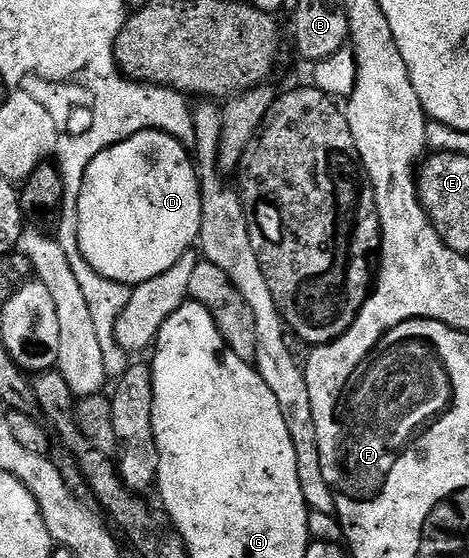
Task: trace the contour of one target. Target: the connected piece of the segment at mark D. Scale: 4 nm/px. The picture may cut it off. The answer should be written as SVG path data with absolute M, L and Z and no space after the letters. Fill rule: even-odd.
M143 130L94 156L86 168L86 176L82 180L82 192L78 196L78 240L82 256L86 256L86 264L98 272L100 280L104 282L117 282L120 286L131 288L141 286L146 280L154 280L154 276L162 276L169 268L174 268L178 260L187 250L193 249L200 241L202 228L202 192L200 191L200 178L196 175L196 164L189 147L184 146L174 136L161 130Z

